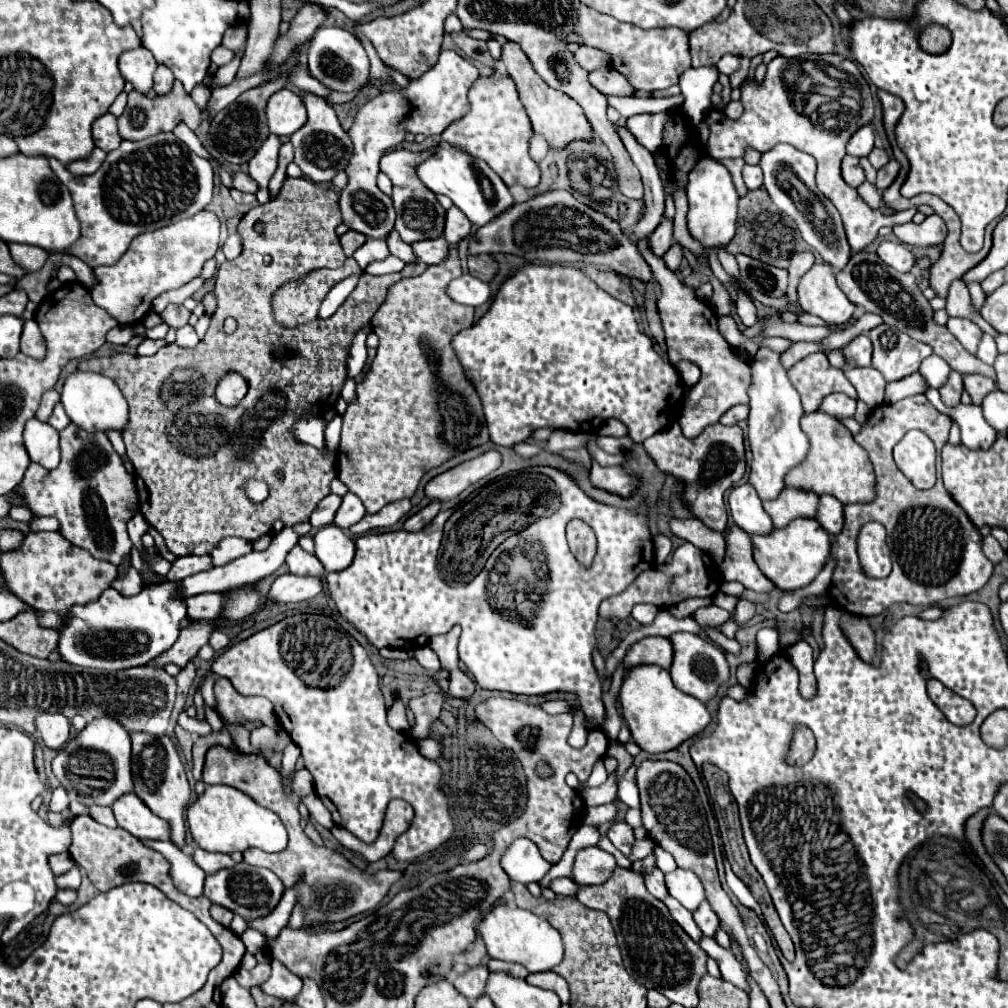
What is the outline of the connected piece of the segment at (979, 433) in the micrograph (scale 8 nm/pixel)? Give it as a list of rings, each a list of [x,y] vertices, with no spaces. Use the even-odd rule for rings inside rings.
[[[929,388],[925,392],[925,396],[931,400],[933,406],[937,406],[943,414],[951,416],[959,430],[961,430],[961,442],[971,448],[971,450],[981,450],[981,448],[989,448],[993,444],[993,440],[997,438],[997,432],[987,424],[987,420],[983,418],[983,412],[979,406],[975,404],[957,404],[957,406],[945,406],[939,400],[939,392],[935,388]]]

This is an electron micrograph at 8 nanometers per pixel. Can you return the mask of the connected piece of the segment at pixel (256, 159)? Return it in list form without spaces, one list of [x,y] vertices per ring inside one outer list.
[[[271,134],[263,146],[257,150],[257,154],[253,156],[253,160],[249,160],[249,174],[251,178],[257,182],[259,190],[257,190],[257,200],[259,204],[265,204],[270,201],[268,190],[269,180],[277,170],[277,160],[279,160],[279,148],[281,148],[281,140]]]

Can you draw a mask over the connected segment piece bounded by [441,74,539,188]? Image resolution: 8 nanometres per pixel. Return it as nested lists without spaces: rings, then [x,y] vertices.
[[[495,74],[491,78],[479,78],[469,90],[469,112],[453,122],[443,134],[441,140],[449,146],[467,152],[473,158],[485,160],[491,170],[495,170],[507,186],[521,184],[533,188],[539,184],[539,166],[529,158],[529,138],[533,134],[529,116],[517,96],[515,82],[509,76]]]

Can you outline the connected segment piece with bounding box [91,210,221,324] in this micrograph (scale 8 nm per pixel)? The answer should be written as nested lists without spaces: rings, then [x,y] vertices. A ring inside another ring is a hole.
[[[203,210],[189,220],[137,236],[137,240],[131,242],[127,252],[113,266],[93,270],[99,282],[91,290],[93,302],[105,308],[119,324],[139,322],[161,292],[181,288],[199,276],[203,262],[215,256],[219,248],[219,226],[217,214]]]

